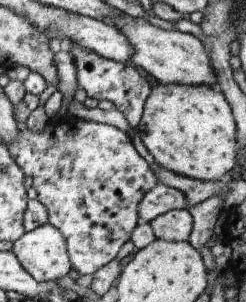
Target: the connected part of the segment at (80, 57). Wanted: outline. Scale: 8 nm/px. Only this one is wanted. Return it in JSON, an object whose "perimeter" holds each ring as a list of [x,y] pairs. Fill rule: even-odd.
{"perimeter":[[[64,42],[64,47],[72,51],[74,65],[76,65],[77,87],[86,91],[87,97],[98,101],[110,101],[118,111],[126,117],[131,127],[137,128],[143,115],[144,105],[152,88],[148,79],[142,77],[133,66],[120,63],[101,55],[95,51],[84,49],[78,43]]]}

